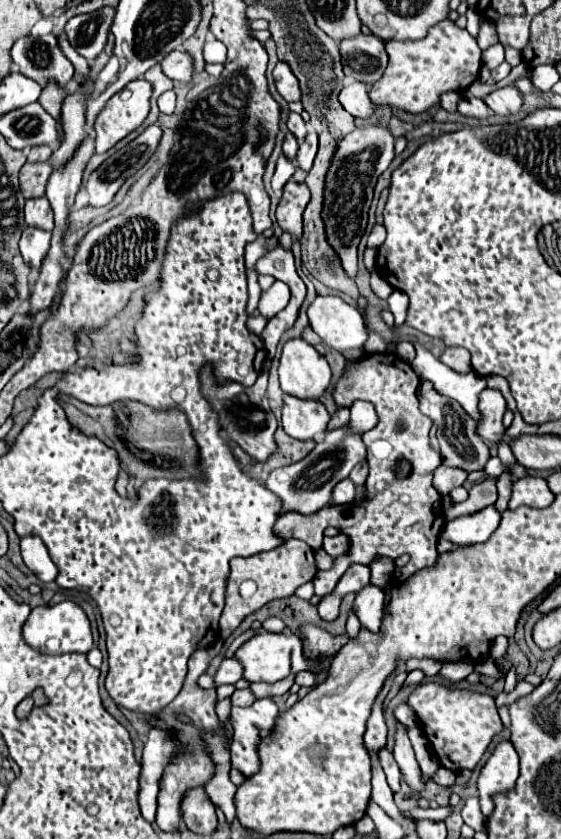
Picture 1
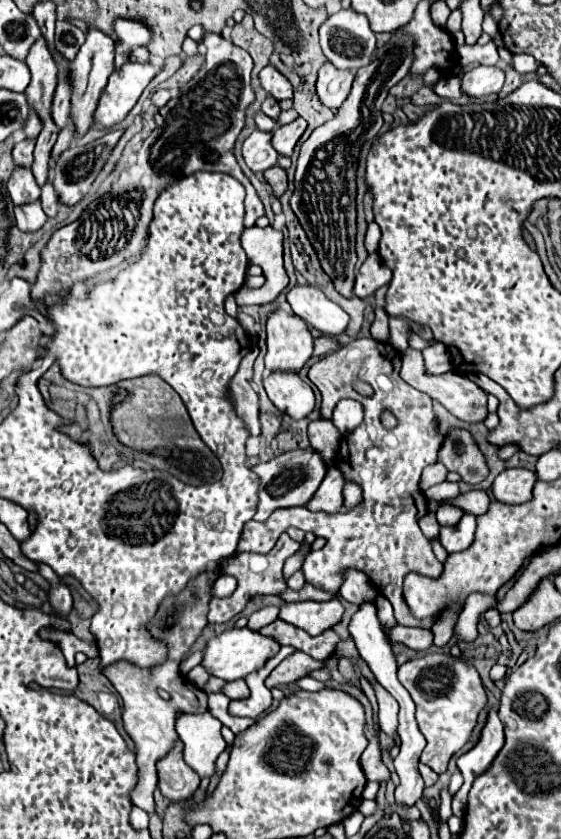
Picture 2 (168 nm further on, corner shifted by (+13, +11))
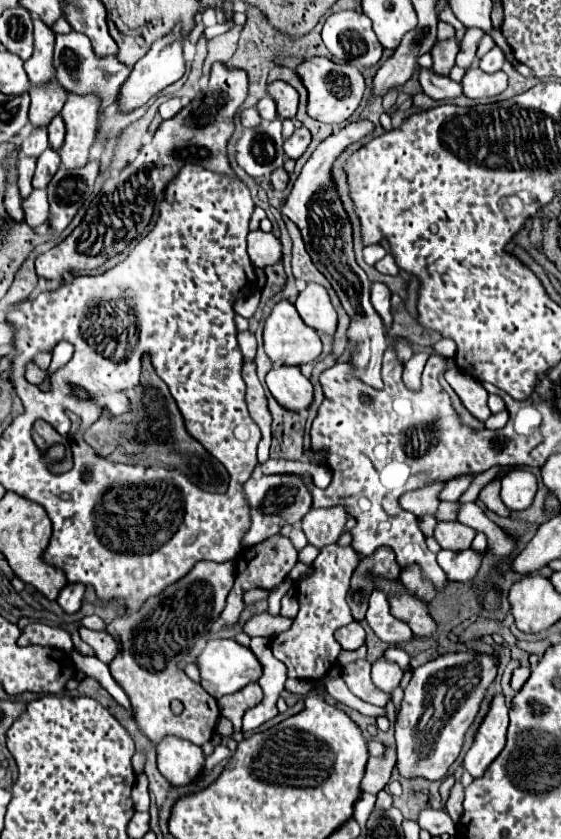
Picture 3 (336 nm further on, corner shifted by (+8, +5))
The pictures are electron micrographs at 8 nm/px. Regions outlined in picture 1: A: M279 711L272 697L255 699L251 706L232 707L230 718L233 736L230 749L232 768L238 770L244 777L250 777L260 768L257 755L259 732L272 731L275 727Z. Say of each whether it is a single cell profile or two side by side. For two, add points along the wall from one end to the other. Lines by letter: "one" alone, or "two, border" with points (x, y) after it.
A: one

